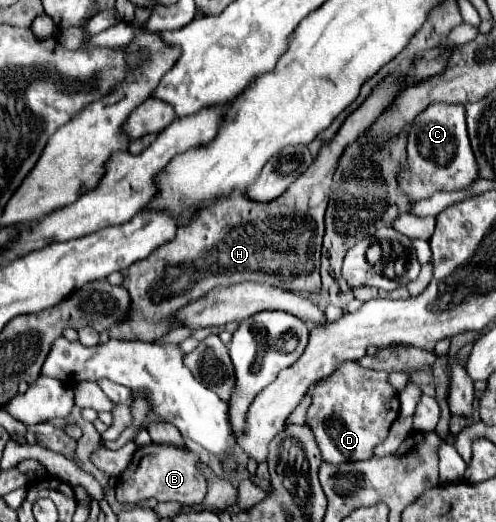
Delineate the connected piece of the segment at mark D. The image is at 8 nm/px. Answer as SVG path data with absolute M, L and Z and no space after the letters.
M356 361L340 365L330 377L312 385L308 393L312 397L308 425L316 435L324 461L332 465L372 459L374 447L386 439L400 411L398 391L388 383L388 373L364 369Z

